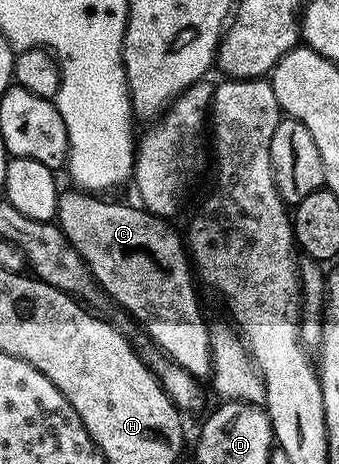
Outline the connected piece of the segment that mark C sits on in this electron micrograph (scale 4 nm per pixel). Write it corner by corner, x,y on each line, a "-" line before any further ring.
80,190
62,191
57,197
55,223
75,246
98,288
110,301
122,304
139,323
145,332
166,352
168,359
183,370
198,378
208,377
213,371
213,357
209,355
209,333
197,306
197,296
193,293
194,275
191,273
191,260
183,247
182,237
172,228
168,219
146,212
140,206
129,204
104,204
104,199

